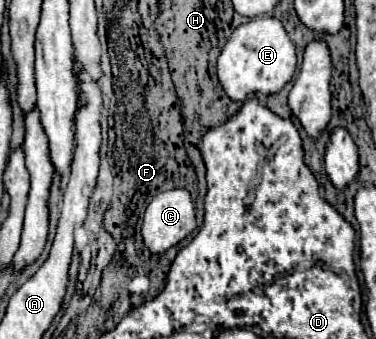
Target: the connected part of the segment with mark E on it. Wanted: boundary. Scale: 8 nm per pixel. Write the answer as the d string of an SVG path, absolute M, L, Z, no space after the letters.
M258 17L240 25L218 57L218 79L232 101L246 101L254 93L274 95L292 79L296 71L296 49L282 23L274 17Z

